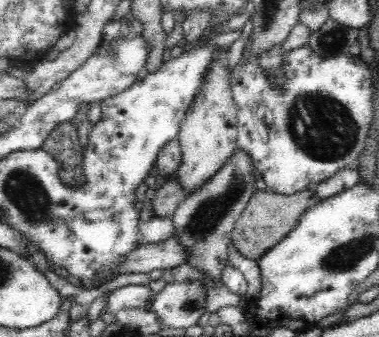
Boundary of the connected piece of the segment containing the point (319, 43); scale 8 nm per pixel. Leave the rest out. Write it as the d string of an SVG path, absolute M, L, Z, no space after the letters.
M329 18L317 30L312 31L308 46L323 59L349 53L349 47L356 43L358 29L349 28Z

